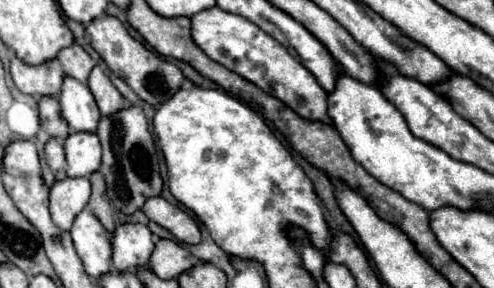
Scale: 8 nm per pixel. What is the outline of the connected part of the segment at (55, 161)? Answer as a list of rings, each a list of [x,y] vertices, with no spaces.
[[[51,138],[45,146],[45,160],[51,168],[51,172],[55,174],[55,180],[65,180],[67,172],[65,172],[65,150],[63,150],[63,142],[59,138]]]

